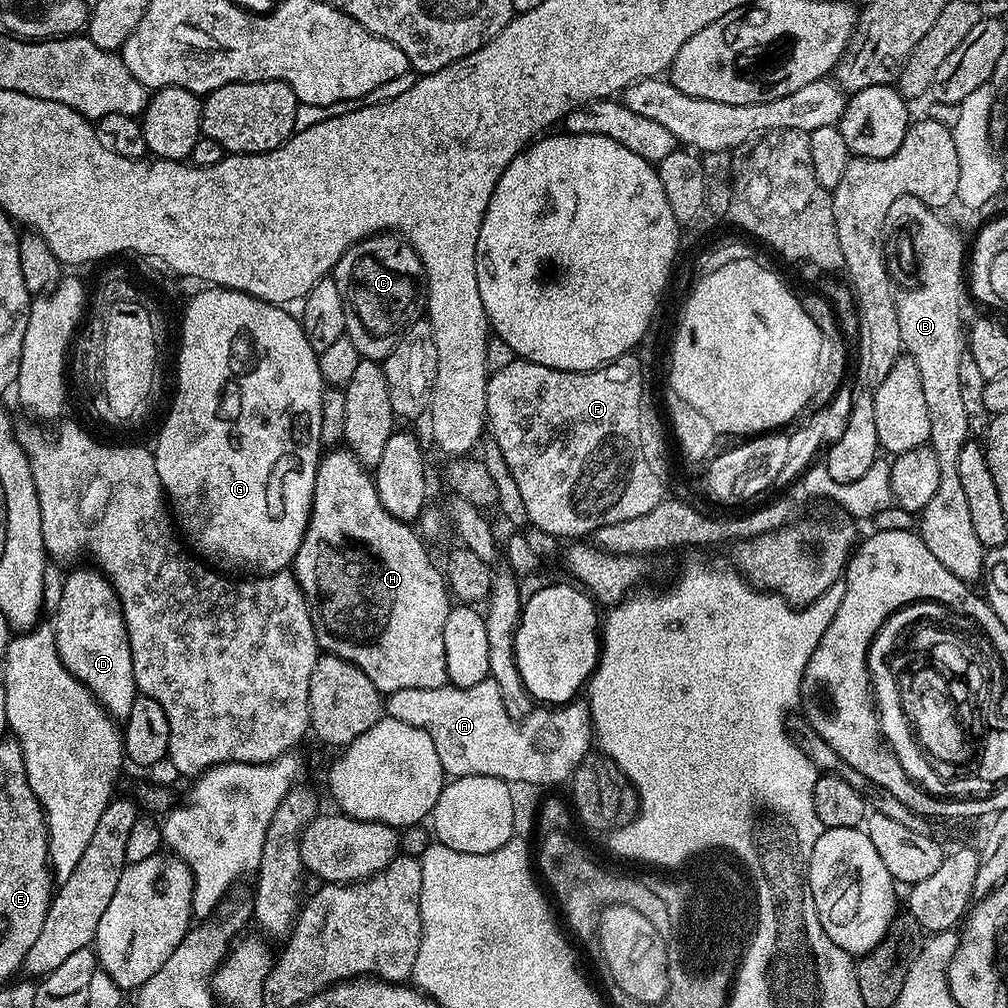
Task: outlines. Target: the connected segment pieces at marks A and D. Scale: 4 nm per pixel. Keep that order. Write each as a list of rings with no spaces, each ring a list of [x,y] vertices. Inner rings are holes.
[[[489,678],[478,682],[478,686],[458,688],[445,686],[426,690],[398,690],[391,693],[391,715],[415,728],[421,728],[434,742],[438,758],[449,777],[493,776],[516,784],[560,784],[571,781],[579,767],[589,755],[588,743],[593,743],[593,718],[587,703],[567,703],[563,706],[544,706],[541,712],[516,721],[508,704],[504,701],[504,692]]]
[[[76,568],[64,580],[60,601],[56,604],[56,625],[54,625],[56,649],[66,670],[70,670],[70,674],[74,674],[74,678],[78,678],[88,687],[88,691],[100,701],[100,707],[108,716],[127,718],[130,714],[130,706],[134,706],[138,693],[134,682],[132,651],[130,650],[128,627],[124,621],[122,601],[103,571],[92,568]]]

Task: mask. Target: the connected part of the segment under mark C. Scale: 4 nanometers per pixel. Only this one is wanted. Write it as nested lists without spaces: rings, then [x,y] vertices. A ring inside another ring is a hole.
[[[387,231],[378,236],[368,236],[365,240],[359,240],[350,250],[346,250],[346,254],[336,264],[334,279],[349,311],[346,335],[354,342],[361,357],[383,361],[396,349],[396,345],[404,339],[412,325],[425,315],[426,281],[422,258],[412,243],[395,232]]]

